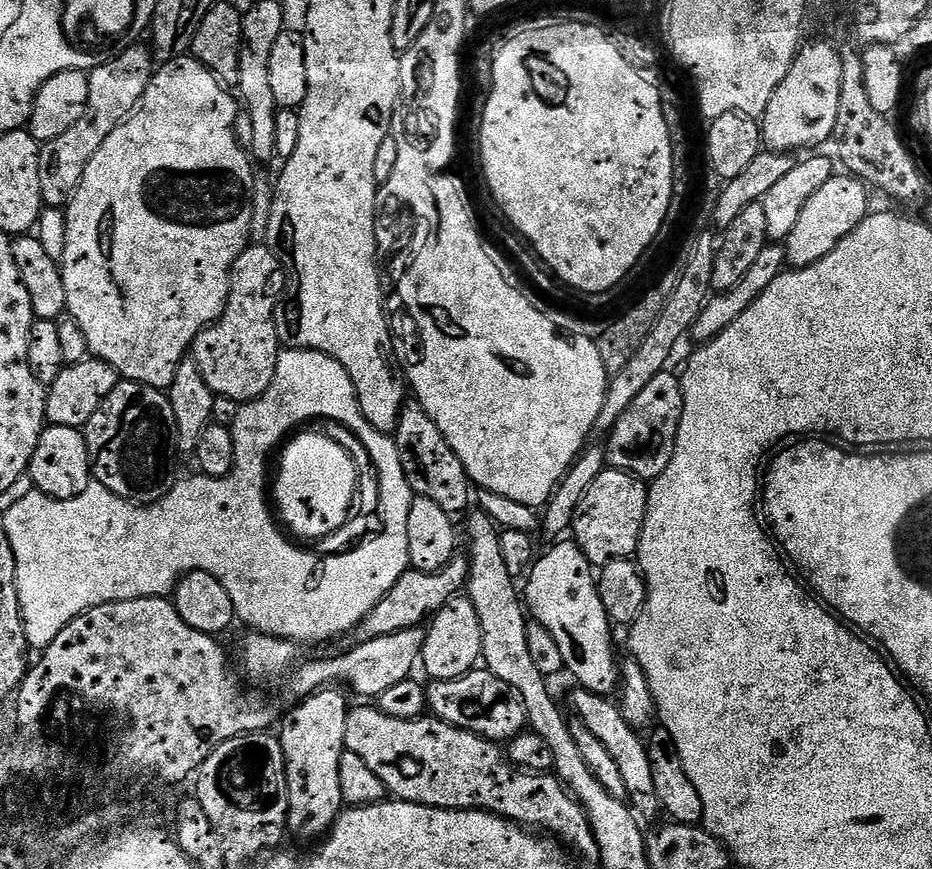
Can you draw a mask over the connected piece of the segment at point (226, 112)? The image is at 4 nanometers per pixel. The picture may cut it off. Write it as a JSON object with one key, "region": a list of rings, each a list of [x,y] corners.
{"region":[[[191,54],[179,56],[177,60],[161,63],[152,73],[150,86],[138,102],[138,106],[102,142],[98,154],[90,158],[86,174],[72,195],[66,209],[66,250],[58,263],[62,282],[66,282],[66,302],[74,322],[82,326],[86,334],[86,346],[95,359],[114,366],[119,376],[133,380],[151,388],[167,390],[172,387],[178,366],[189,355],[192,343],[197,336],[220,319],[228,305],[228,282],[232,274],[232,264],[249,247],[252,192],[257,177],[252,177],[252,164],[249,153],[241,148],[234,134],[234,122],[238,111],[238,100],[220,79],[201,60]]]}

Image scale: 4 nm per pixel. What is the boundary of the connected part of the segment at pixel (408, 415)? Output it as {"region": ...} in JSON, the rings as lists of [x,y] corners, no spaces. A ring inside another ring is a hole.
{"region":[[[409,399],[402,406],[394,439],[398,458],[402,462],[402,474],[406,474],[406,482],[410,482],[413,493],[422,498],[430,498],[430,502],[436,503],[447,516],[463,517],[473,503],[474,485],[462,462],[458,462],[458,454],[454,454],[450,442],[446,442],[442,430],[438,430],[430,414],[426,414],[416,399]]]}

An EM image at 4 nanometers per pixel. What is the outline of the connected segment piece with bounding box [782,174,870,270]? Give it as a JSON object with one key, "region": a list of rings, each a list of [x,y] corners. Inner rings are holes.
{"region":[[[834,174],[823,186],[818,186],[818,191],[807,200],[794,230],[782,241],[787,267],[795,270],[814,266],[814,262],[833,252],[869,216],[867,191],[864,181],[851,174]]]}

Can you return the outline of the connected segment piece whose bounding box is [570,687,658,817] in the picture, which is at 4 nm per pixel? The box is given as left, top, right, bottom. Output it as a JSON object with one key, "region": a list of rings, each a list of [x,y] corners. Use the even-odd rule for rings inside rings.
{"region":[[[576,687],[570,693],[570,701],[575,719],[581,720],[586,728],[590,730],[594,737],[598,738],[606,748],[611,758],[614,758],[618,771],[622,774],[622,782],[625,783],[627,799],[631,807],[635,809],[641,817],[652,816],[658,812],[656,803],[656,791],[654,790],[654,776],[650,770],[650,758],[648,757],[648,746],[643,735],[632,728],[624,718],[620,705],[615,699],[607,696],[600,696],[596,692],[591,692],[585,688]]]}

